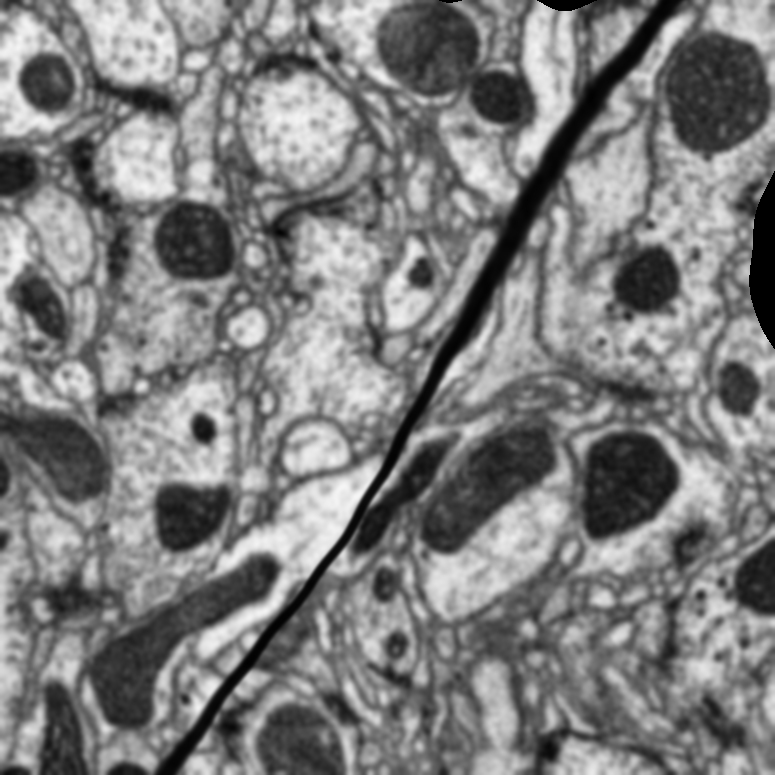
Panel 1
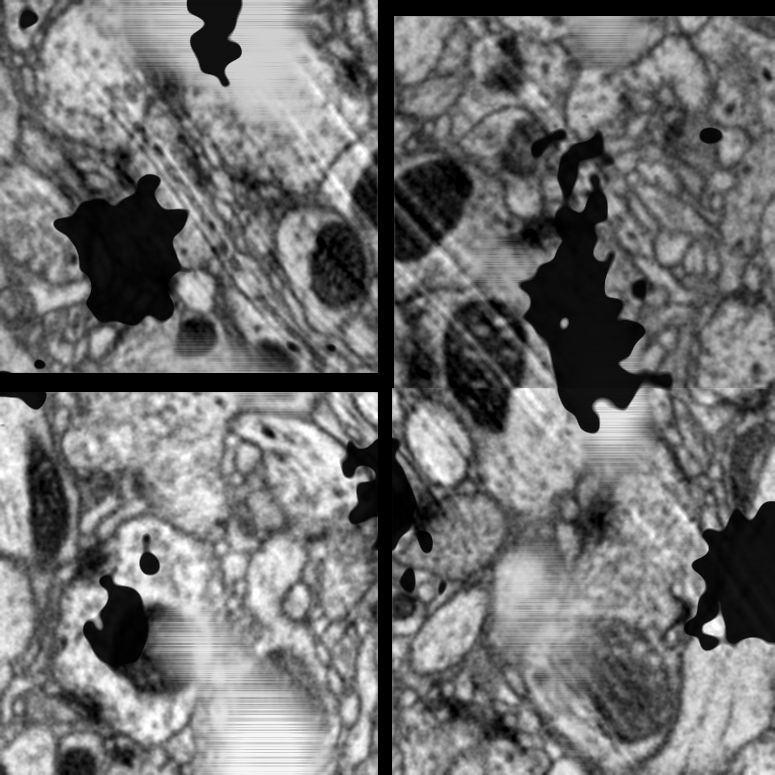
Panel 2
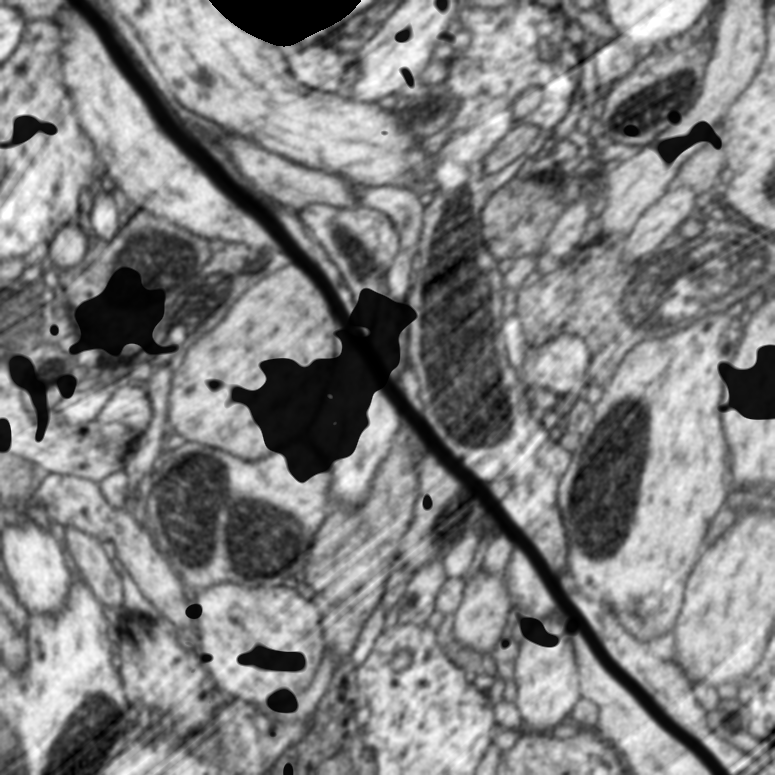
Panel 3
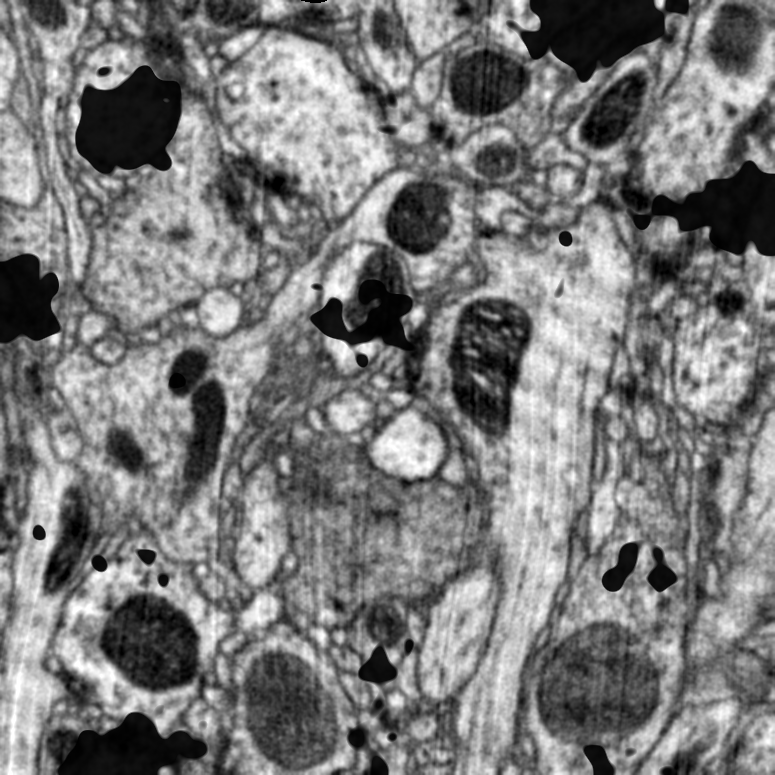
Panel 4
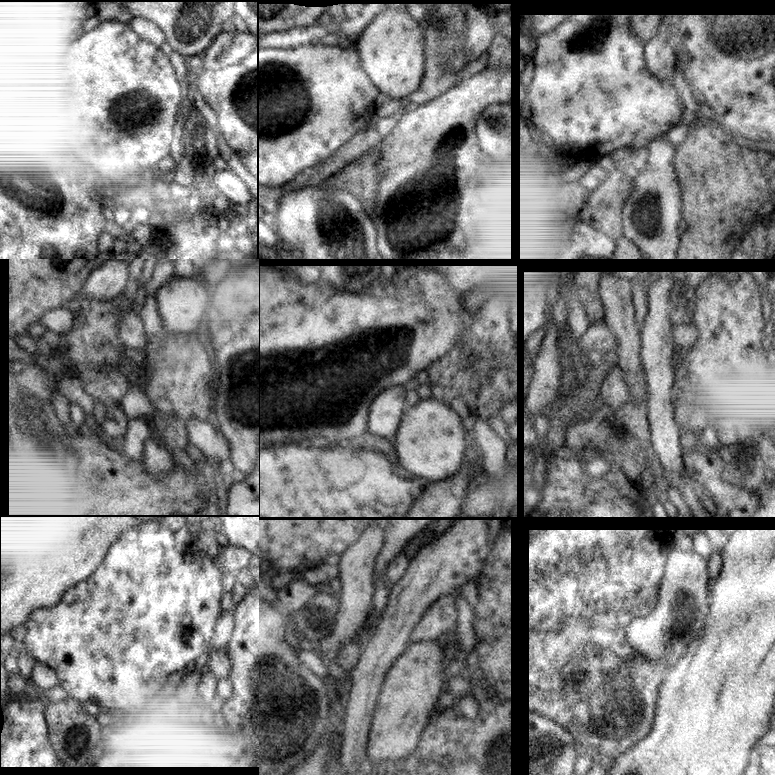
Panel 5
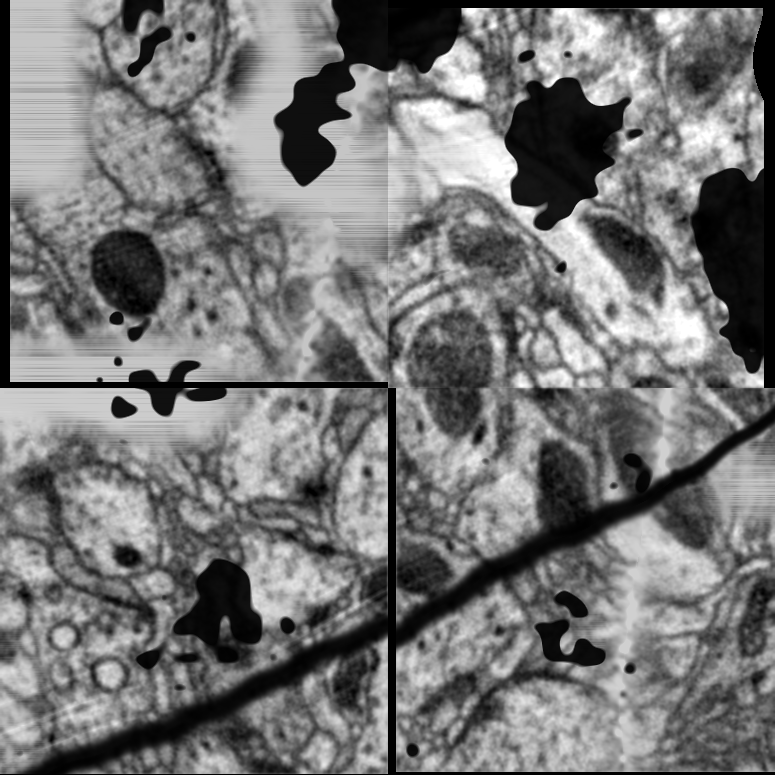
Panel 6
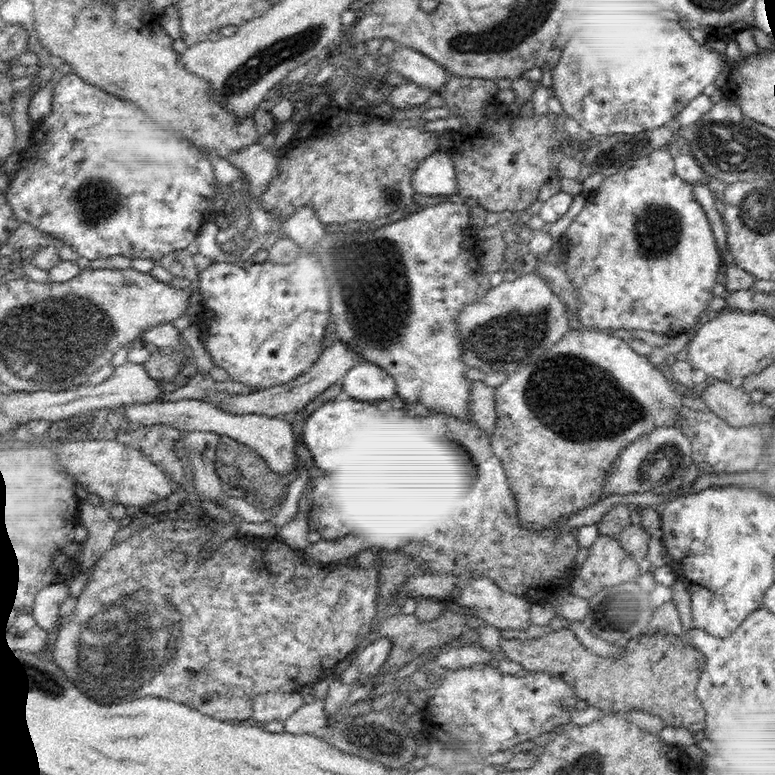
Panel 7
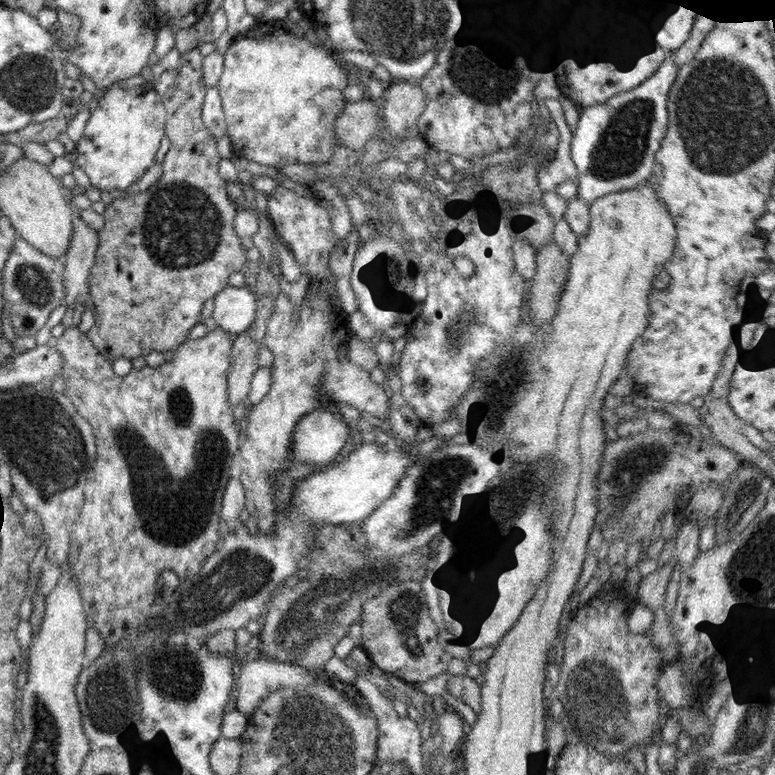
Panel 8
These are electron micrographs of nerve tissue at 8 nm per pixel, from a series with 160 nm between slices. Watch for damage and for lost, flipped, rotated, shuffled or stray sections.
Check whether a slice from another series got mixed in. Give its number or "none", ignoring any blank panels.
3

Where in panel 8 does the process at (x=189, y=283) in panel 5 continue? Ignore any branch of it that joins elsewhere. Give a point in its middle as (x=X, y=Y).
(x=235, y=307)

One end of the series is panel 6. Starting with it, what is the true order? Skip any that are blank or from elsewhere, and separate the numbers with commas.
6, 1, 8, 4, 2, 7, 5

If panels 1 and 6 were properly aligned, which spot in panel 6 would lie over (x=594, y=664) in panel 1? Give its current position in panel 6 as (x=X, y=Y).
(x=561, y=611)

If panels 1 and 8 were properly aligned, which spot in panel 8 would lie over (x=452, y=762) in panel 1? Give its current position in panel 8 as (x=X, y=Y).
(x=479, y=772)

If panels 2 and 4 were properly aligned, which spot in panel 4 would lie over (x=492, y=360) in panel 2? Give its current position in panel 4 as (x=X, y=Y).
(x=490, y=344)

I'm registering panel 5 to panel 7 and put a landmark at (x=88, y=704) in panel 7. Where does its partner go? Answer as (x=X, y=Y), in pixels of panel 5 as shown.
(x=661, y=749)

